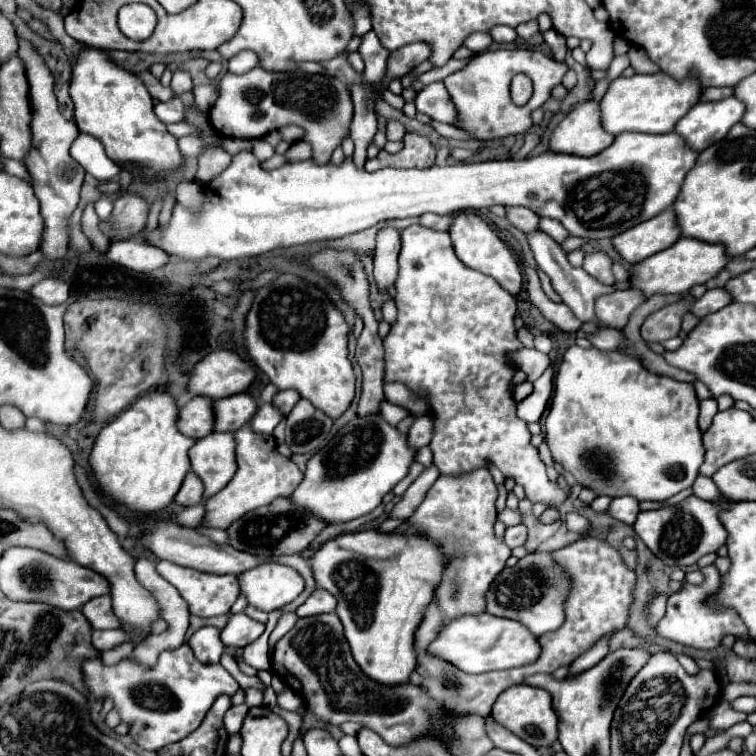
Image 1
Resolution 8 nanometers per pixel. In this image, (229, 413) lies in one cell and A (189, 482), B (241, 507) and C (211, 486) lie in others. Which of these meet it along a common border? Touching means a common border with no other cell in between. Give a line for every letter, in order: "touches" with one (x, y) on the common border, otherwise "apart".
A: apart
B: touches (241, 427)
C: touches (223, 432)

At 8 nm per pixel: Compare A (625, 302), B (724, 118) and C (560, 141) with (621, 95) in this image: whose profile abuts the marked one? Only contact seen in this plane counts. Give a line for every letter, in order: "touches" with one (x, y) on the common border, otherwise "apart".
A: apart
B: touches (683, 115)
C: touches (601, 123)

